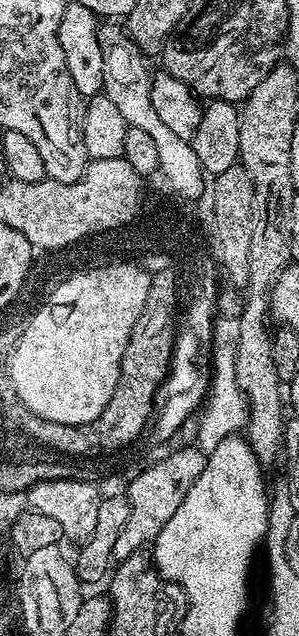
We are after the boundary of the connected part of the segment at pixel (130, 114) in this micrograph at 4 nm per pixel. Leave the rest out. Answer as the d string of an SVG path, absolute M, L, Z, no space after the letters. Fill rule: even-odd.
M109 20L97 27L99 48L103 52L103 82L102 93L107 95L111 104L122 113L126 125L137 127L150 134L157 145L159 168L148 177L152 188L169 196L183 200L197 200L204 190L207 190L207 178L199 158L195 154L192 143L168 130L156 113L151 103L152 69L149 70L147 56L134 41L129 38L128 31L116 21Z

